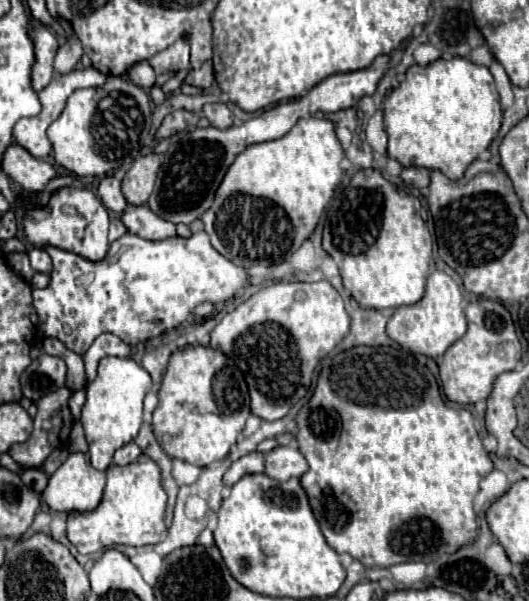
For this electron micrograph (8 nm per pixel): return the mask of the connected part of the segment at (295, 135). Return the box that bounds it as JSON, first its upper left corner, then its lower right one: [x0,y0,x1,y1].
[202,118,344,268]

